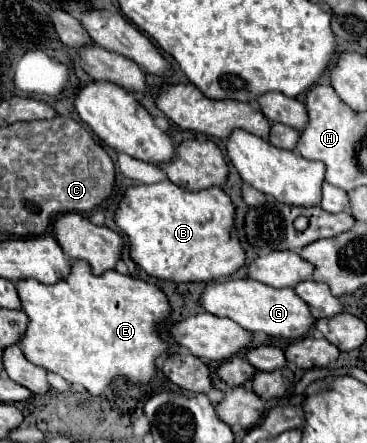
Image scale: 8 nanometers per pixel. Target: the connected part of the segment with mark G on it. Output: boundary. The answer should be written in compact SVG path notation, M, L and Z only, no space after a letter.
M249 278L207 284L201 292L199 304L209 314L229 318L249 332L265 332L267 336L303 338L303 336L307 336L309 328L313 328L313 324L315 324L315 320L309 316L309 308L305 308L305 302L291 288L275 290L271 286L257 284Z

